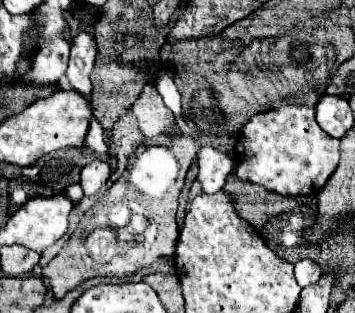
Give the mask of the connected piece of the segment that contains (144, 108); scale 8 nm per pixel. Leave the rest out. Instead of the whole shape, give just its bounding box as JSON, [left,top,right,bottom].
[130,84,176,138]

